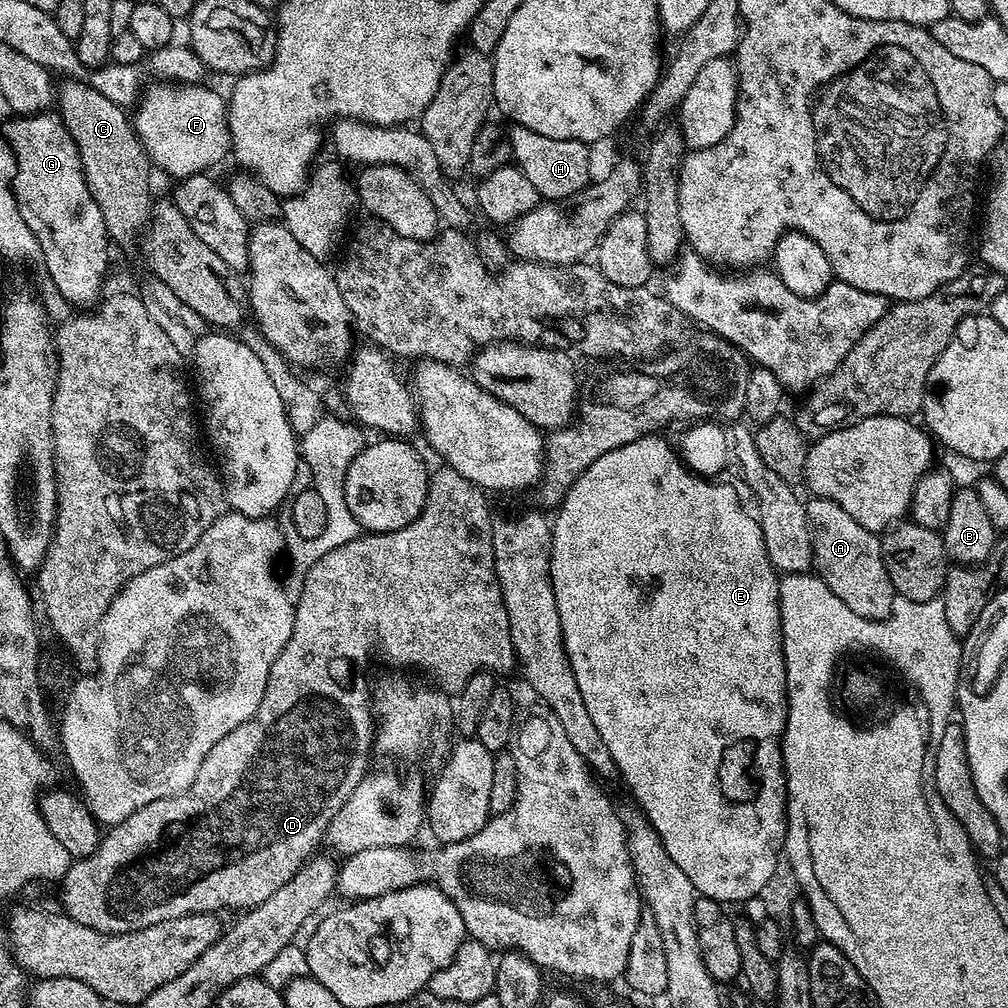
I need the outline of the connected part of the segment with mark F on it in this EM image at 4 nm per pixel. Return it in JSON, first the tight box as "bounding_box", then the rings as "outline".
{"bounding_box":[134,82,232,178],"outline":[[[156,82],[148,89],[143,89],[138,103],[135,105],[134,123],[136,133],[146,150],[151,167],[161,168],[168,176],[183,178],[193,176],[199,172],[207,173],[208,168],[220,164],[224,159],[229,159],[232,139],[228,129],[228,105],[223,95],[219,96],[212,88],[203,88],[203,83],[175,83]]]}

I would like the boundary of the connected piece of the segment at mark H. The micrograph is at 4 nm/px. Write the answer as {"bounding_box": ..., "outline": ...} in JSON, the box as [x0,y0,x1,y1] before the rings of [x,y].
{"bounding_box":[507,126,593,202],"outline":[[[519,126],[509,127],[507,135],[515,167],[526,174],[527,180],[534,185],[534,190],[538,190],[545,201],[568,202],[579,197],[589,187],[593,179],[592,156],[588,153],[589,145],[585,141],[546,138],[546,134],[538,134]]]}

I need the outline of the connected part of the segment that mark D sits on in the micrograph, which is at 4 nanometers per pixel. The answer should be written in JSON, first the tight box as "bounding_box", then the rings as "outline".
{"bounding_box":[59,466,517,934],"outline":[[[447,466],[433,471],[428,477],[428,493],[422,508],[422,514],[414,518],[402,530],[382,532],[379,534],[360,534],[354,540],[338,546],[325,557],[318,559],[309,566],[305,574],[301,597],[294,604],[296,617],[294,630],[274,666],[270,666],[270,674],[266,678],[266,694],[262,694],[262,702],[258,702],[258,710],[238,730],[230,730],[210,754],[198,766],[198,774],[194,782],[186,790],[173,796],[162,798],[158,802],[150,802],[150,806],[142,806],[130,814],[122,822],[111,825],[103,833],[100,844],[92,854],[84,859],[73,859],[72,865],[64,876],[59,877],[60,904],[65,916],[74,918],[74,922],[82,922],[82,926],[90,926],[90,930],[98,930],[106,934],[122,934],[142,930],[146,926],[154,926],[158,922],[166,922],[170,918],[182,918],[190,914],[210,912],[220,914],[223,908],[240,908],[247,910],[257,908],[274,890],[279,890],[294,878],[294,874],[302,865],[308,863],[324,839],[324,832],[330,826],[334,814],[342,810],[346,798],[358,786],[358,782],[369,771],[368,751],[374,748],[374,713],[370,699],[370,680],[364,677],[364,667],[368,659],[377,652],[384,656],[388,664],[397,664],[397,669],[421,668],[433,676],[441,692],[459,694],[470,681],[475,672],[481,670],[500,674],[517,667],[514,642],[510,638],[510,618],[504,608],[504,595],[500,592],[500,583],[496,577],[494,566],[494,550],[492,549],[492,525],[494,517],[488,513],[488,500],[483,488],[462,478],[458,470]]]}

